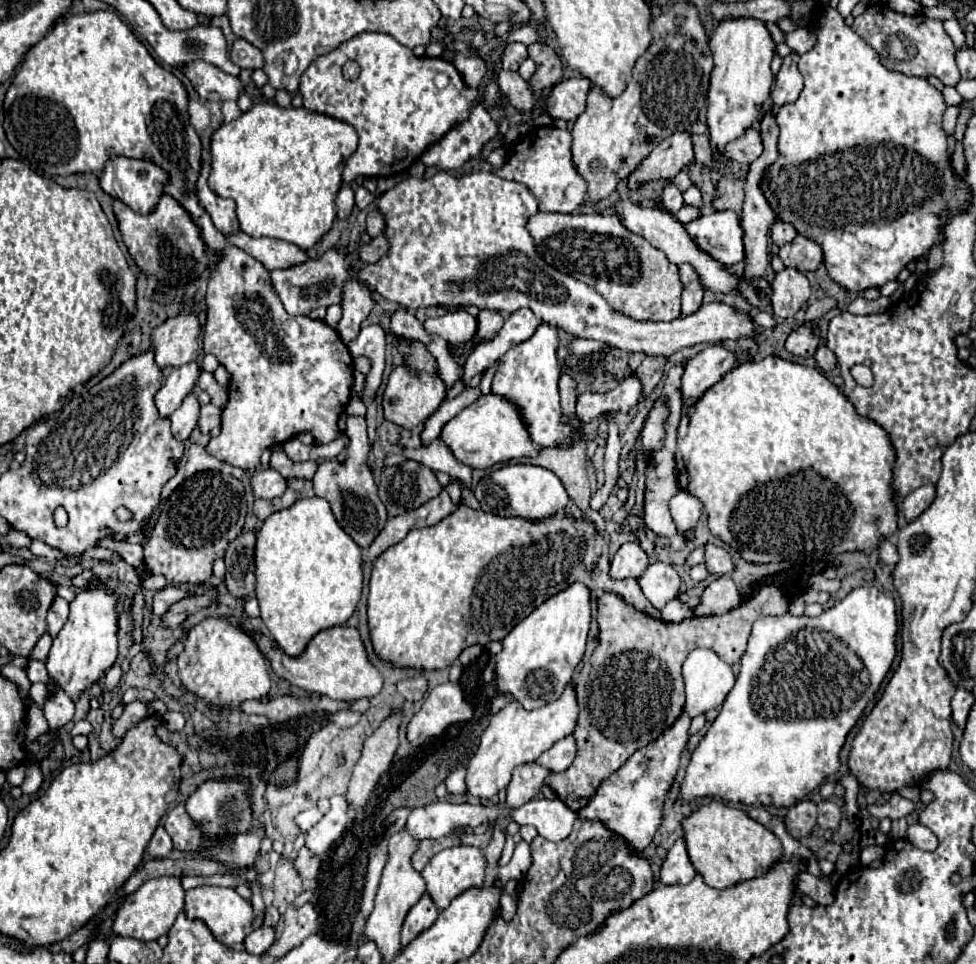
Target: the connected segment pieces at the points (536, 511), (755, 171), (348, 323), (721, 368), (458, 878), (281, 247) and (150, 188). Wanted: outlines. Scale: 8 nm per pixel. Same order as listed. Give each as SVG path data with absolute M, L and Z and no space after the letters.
M508 464L502 466L500 470L486 474L474 488L474 494L484 512L492 512L498 516L522 516L528 520L548 518L562 510L568 502L568 494L562 488L558 476L554 476L554 472L542 466L530 464Z
M766 112L760 120L760 136L762 136L762 144L764 144L764 152L750 164L750 170L746 174L746 202L744 202L744 210L740 214L740 224L744 230L744 270L742 276L746 276L746 280L750 280L750 276L764 276L766 268L768 268L768 230L776 220L776 214L772 212L770 204L766 202L762 190L760 190L760 178L762 172L778 158L778 150L776 150L776 142L778 142L778 124L776 124L776 116L772 112Z
M350 278L342 286L342 320L338 324L338 334L348 344L354 340L360 332L362 322L372 314L374 310L374 298L372 292L358 280Z
M708 346L696 354L682 374L682 412L690 414L694 404L704 396L708 388L718 384L726 372L732 370L736 354L724 350L722 346Z
M456 846L456 848L448 848L438 852L428 866L422 870L422 876L426 880L428 886L428 894L432 896L434 904L440 908L448 908L448 904L460 896L462 892L466 892L468 888L480 888L484 882L484 870L486 870L486 860L480 848L474 846Z
M236 232L236 234L230 234L226 240L238 248L250 250L248 254L254 256L254 260L258 260L268 272L294 268L298 264L306 264L312 260L298 246L290 242L274 240L274 238L252 238L244 232Z
M114 156L104 164L102 176L100 176L100 188L112 196L122 200L126 206L130 206L134 212L138 214L148 214L150 210L154 210L158 198L162 196L162 188L168 182L168 176L164 170L160 170L156 164L152 162L144 162L144 160L132 160L126 156Z

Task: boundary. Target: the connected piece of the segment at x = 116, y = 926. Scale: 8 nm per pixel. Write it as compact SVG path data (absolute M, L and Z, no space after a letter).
M160 876L142 884L116 912L112 930L118 936L130 936L138 940L158 940L162 934L168 934L176 916L184 910L184 888L182 876Z

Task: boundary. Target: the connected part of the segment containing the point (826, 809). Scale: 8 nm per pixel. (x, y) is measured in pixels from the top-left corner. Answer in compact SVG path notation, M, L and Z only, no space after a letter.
M832 800L818 802L818 824L822 828L836 828L840 824L840 806Z

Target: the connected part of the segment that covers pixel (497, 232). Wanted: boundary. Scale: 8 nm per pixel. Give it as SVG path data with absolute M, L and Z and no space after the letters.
M418 162L410 168L406 180L402 180L376 200L376 208L382 212L386 224L384 236L388 238L388 252L378 262L358 268L358 278L366 286L370 286L370 290L378 292L390 302L400 304L406 310L428 306L456 310L470 304L480 310L516 312L518 308L526 306L540 320L546 320L572 336L602 340L620 350L644 352L648 356L664 358L700 342L714 344L726 338L742 338L754 334L752 318L722 302L704 304L698 312L672 322L636 322L614 312L608 302L598 292L594 292L594 288L558 272L556 268L546 264L542 256L538 256L534 238L526 228L526 220L530 220L530 216L538 212L536 198L524 184L508 182L494 172L476 172L462 178L454 178L448 172L438 172L432 178L424 178L424 164Z

